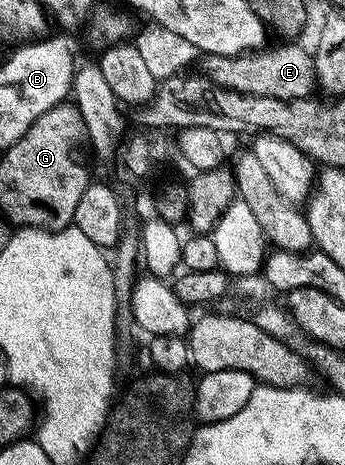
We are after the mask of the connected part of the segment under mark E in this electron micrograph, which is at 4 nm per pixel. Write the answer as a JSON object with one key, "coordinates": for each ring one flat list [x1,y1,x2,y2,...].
{"coordinates":[[283,42,272,52,256,50,241,56,207,56,208,79,220,88,232,88,241,94,257,94,265,98,282,100,306,100,316,91,315,57,299,45,299,42]]}

